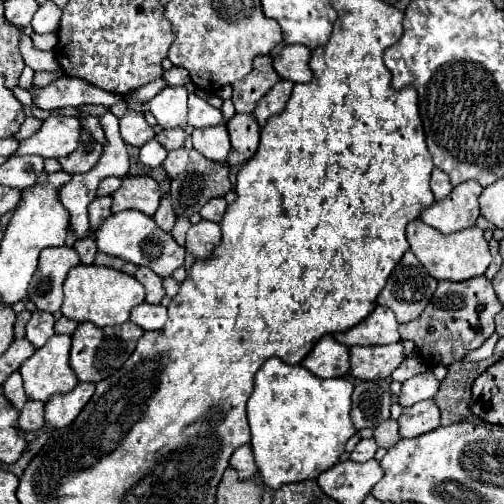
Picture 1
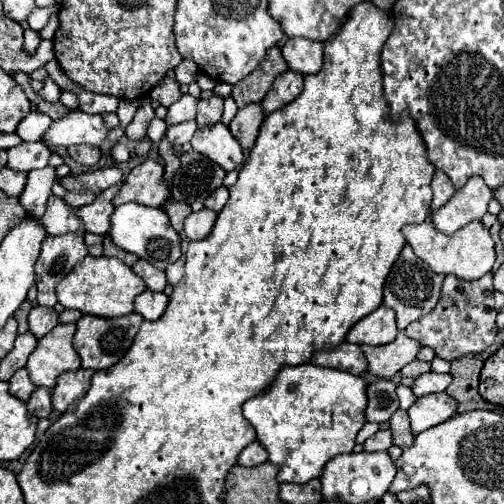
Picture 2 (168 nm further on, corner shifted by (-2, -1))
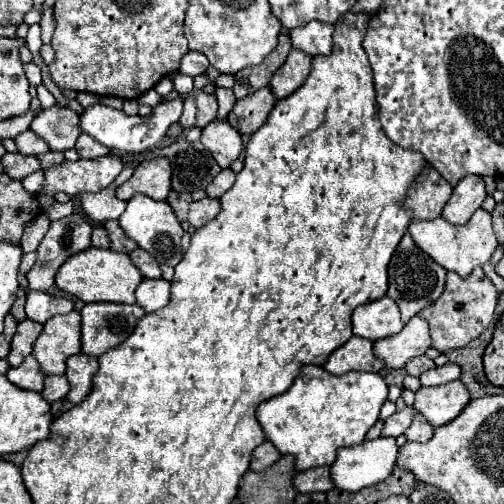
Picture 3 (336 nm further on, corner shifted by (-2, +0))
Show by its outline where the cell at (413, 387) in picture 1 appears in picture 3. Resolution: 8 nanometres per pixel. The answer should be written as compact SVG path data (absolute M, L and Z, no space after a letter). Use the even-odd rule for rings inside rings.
M448 362L444 366L436 366L432 370L426 370L422 376L420 376L420 382L422 386L438 386L438 384L446 384L446 382L452 382L460 378L460 366L454 364L454 362Z

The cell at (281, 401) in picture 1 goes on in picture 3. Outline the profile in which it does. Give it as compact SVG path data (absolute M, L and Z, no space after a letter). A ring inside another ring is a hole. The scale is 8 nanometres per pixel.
M304 366L302 374L294 380L290 390L278 394L262 402L256 410L258 422L262 424L266 438L278 448L280 454L294 454L296 456L296 470L308 470L314 466L332 464L336 460L336 452L344 446L360 444L366 438L366 432L378 420L380 408L388 398L388 386L380 374L374 372L348 372L342 376L334 376L320 366Z

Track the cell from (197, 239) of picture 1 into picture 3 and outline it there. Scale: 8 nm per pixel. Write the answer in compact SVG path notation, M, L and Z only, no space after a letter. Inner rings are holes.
M202 198L190 204L190 214L188 214L188 222L194 228L200 228L204 224L208 224L212 218L216 218L216 214L220 212L220 200L218 198Z

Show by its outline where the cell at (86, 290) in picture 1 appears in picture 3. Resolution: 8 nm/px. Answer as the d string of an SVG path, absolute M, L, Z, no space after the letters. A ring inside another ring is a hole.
M86 248L70 260L66 260L56 272L56 286L84 302L116 302L134 304L134 290L142 282L140 270L132 264L130 256L124 252L114 252L110 248Z

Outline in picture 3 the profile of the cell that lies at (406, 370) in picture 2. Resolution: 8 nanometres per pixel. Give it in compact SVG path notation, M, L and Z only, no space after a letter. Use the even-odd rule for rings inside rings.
M416 356L416 358L412 358L412 360L406 364L406 372L408 372L410 376L420 376L422 372L430 370L432 366L434 366L434 362L432 362L428 356Z

